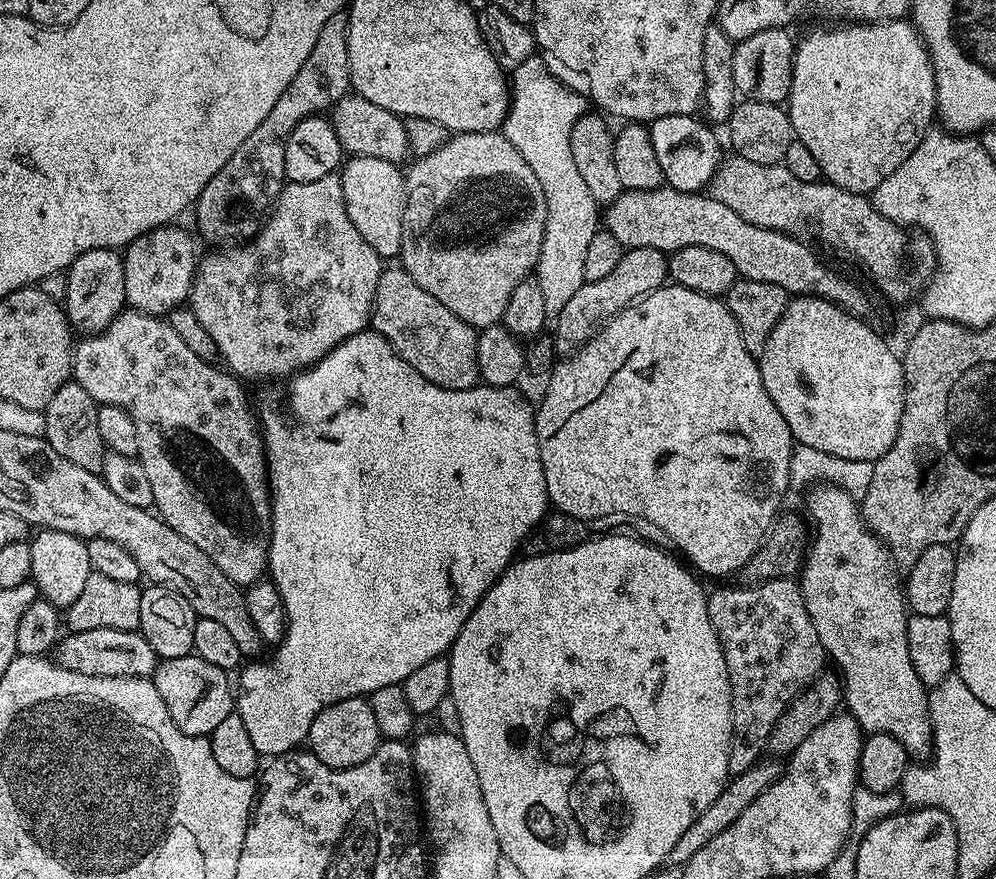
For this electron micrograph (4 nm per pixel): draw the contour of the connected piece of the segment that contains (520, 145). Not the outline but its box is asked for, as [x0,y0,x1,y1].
[502,54,598,318]

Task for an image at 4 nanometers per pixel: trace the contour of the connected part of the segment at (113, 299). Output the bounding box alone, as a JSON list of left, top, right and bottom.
[62,248,126,334]

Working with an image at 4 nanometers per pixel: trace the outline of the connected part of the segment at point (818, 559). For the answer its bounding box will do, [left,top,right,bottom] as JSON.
[798,483,932,758]

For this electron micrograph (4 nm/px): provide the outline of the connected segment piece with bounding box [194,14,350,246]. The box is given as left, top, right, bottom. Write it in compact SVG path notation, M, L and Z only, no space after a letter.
M341 14L332 16L330 22L322 26L322 34L318 34L318 42L314 42L310 58L306 58L302 70L294 74L294 82L290 82L286 94L278 98L274 110L263 119L262 126L258 126L258 130L234 150L234 158L230 158L230 162L206 182L206 190L202 190L196 199L196 224L212 246L247 242L260 231L286 183L286 142L290 134L294 134L294 126L311 116L327 113L349 92L348 18Z

